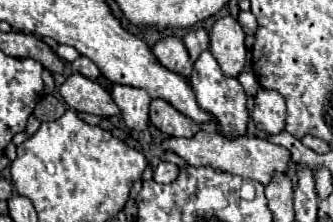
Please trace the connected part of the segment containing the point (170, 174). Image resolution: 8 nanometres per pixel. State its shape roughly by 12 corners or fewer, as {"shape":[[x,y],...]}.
{"shape":[[159,163],[153,181],[171,183],[177,179],[179,167]]}

